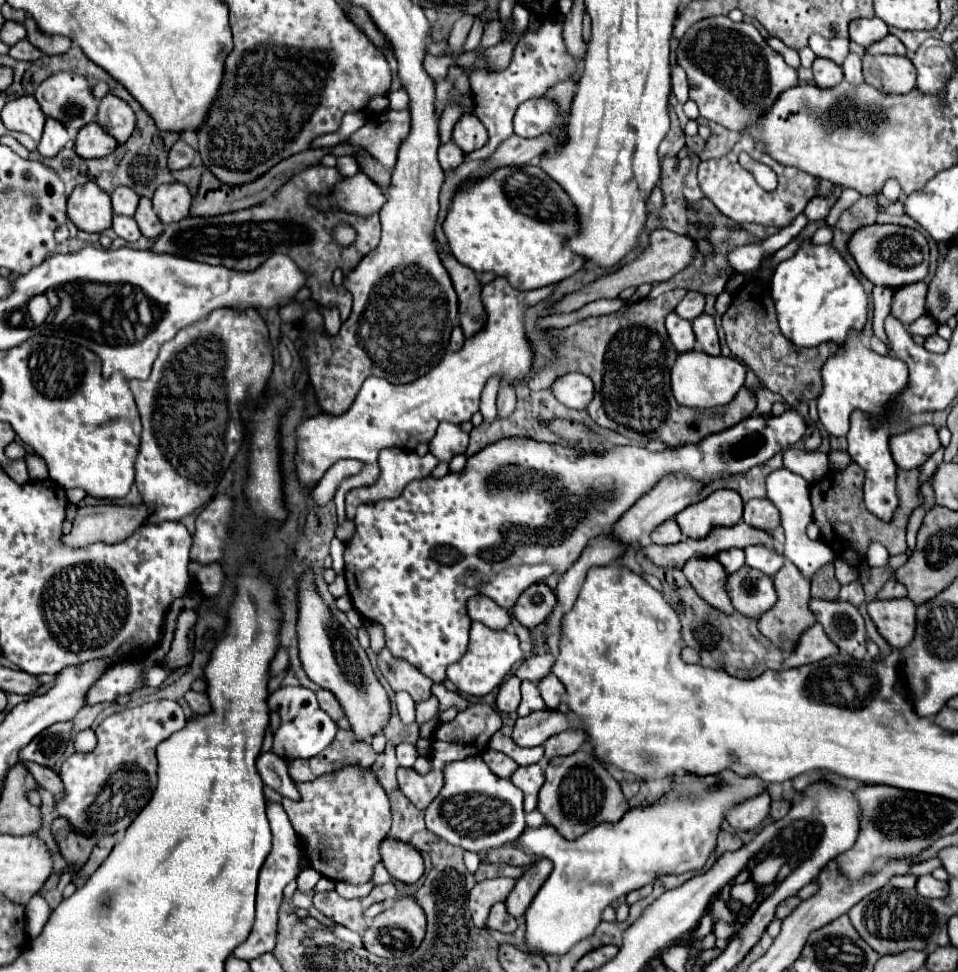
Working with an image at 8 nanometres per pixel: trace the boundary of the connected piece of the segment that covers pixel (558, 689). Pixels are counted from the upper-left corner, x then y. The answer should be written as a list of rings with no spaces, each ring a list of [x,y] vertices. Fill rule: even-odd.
[[[548,674],[546,680],[540,680],[538,688],[540,688],[542,698],[544,698],[544,702],[546,702],[548,708],[558,708],[560,702],[564,700],[564,696],[566,696],[564,684],[554,674]]]

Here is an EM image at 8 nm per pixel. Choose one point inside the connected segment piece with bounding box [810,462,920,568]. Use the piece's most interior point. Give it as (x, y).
(845, 525)

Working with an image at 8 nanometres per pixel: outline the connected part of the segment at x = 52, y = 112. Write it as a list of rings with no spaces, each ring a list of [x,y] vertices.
[[[54,74],[54,78],[48,78],[42,82],[42,86],[38,86],[34,96],[46,116],[58,118],[70,130],[80,130],[82,126],[96,120],[98,102],[92,98],[86,78],[78,78],[76,74]]]

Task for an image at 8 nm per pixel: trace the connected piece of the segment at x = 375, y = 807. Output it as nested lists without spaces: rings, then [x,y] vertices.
[[[344,766],[334,774],[322,774],[312,782],[294,782],[300,800],[282,798],[284,810],[296,830],[308,866],[334,882],[366,884],[380,862],[378,846],[392,824],[390,798],[372,768]]]

